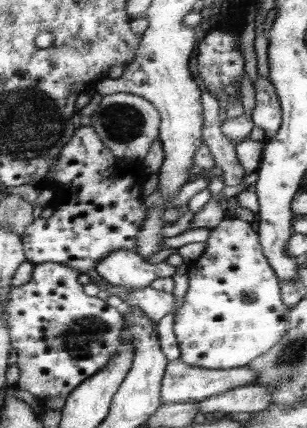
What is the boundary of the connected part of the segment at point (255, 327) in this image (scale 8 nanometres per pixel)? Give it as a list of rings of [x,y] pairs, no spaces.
[[[235,196],[228,199],[224,218],[211,230],[202,257],[189,263],[189,290],[174,313],[180,360],[193,367],[245,367],[278,345],[290,328],[281,281],[263,253],[255,223],[235,217],[233,209],[239,206]]]

